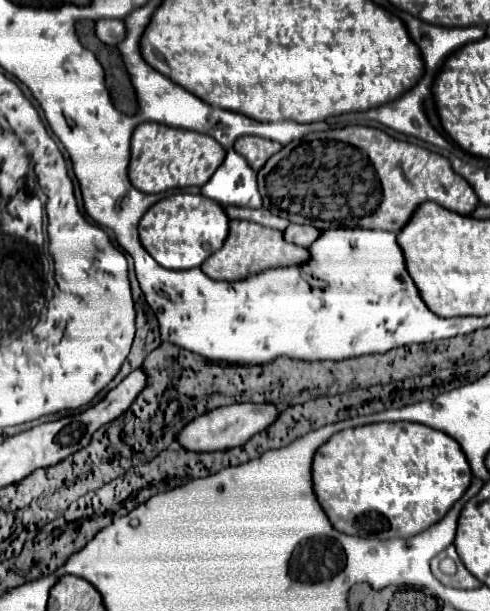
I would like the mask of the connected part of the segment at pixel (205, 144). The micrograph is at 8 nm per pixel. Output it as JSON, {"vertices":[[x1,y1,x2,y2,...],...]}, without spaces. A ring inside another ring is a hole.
{"vertices":[[145,122,135,128,131,138,129,180,145,194,161,194,185,186,203,186,223,160,225,148,207,134,171,128,159,122]]}

